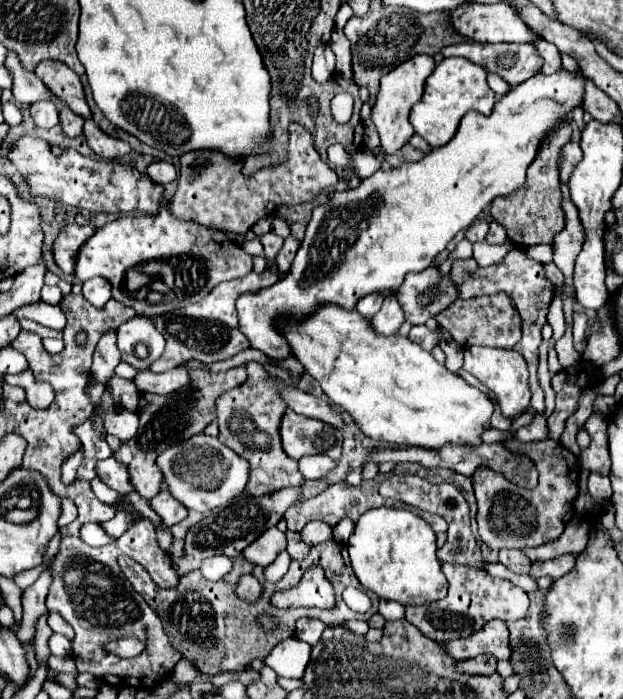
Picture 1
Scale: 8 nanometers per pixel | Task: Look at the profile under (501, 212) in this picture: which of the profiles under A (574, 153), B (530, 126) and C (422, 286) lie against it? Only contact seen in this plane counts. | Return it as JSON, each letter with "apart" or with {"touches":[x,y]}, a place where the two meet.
{"A":{"touches":[560,158]},"B":{"touches":[529,165]},"C":"apart"}

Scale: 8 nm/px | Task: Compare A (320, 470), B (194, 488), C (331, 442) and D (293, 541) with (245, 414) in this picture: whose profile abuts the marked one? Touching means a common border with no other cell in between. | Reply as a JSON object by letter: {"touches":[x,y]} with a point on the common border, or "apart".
{"A":{"touches":[299,470]},"B":{"touches":[239,456]},"C":{"touches":[281,439]},"D":"apart"}

